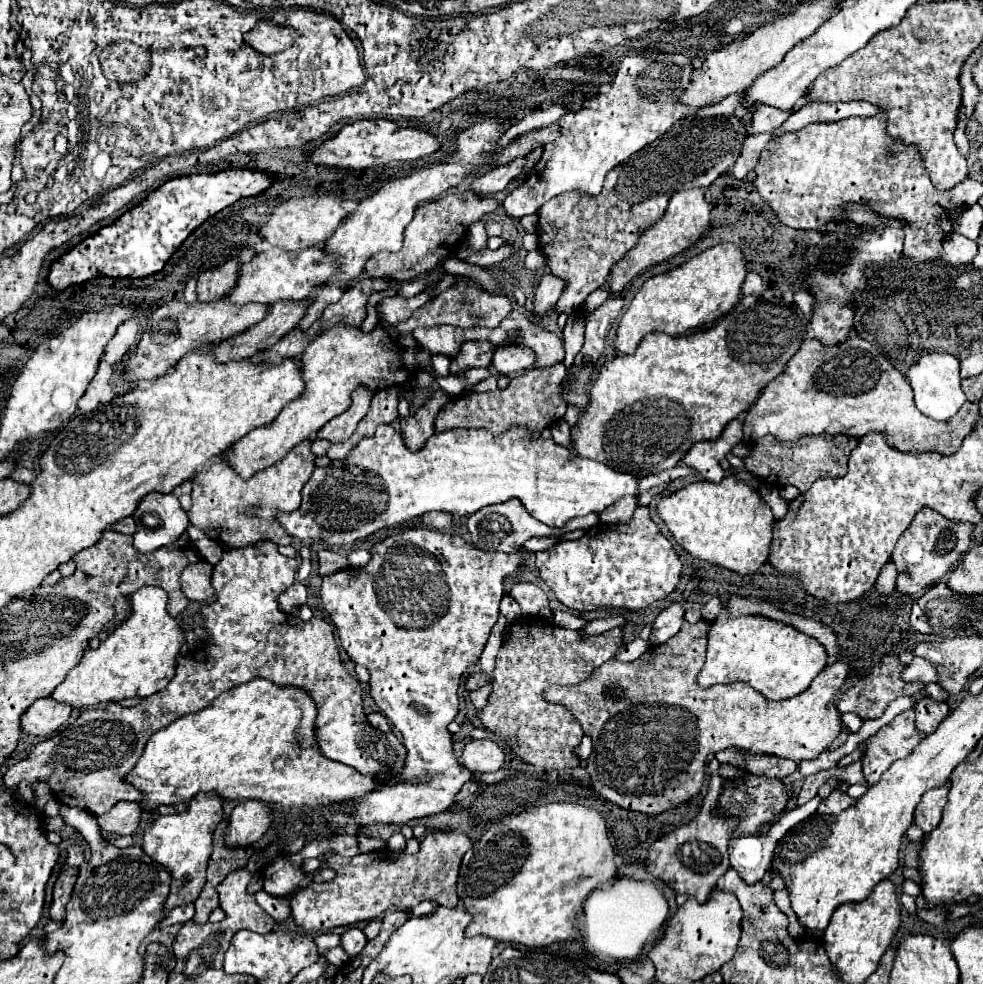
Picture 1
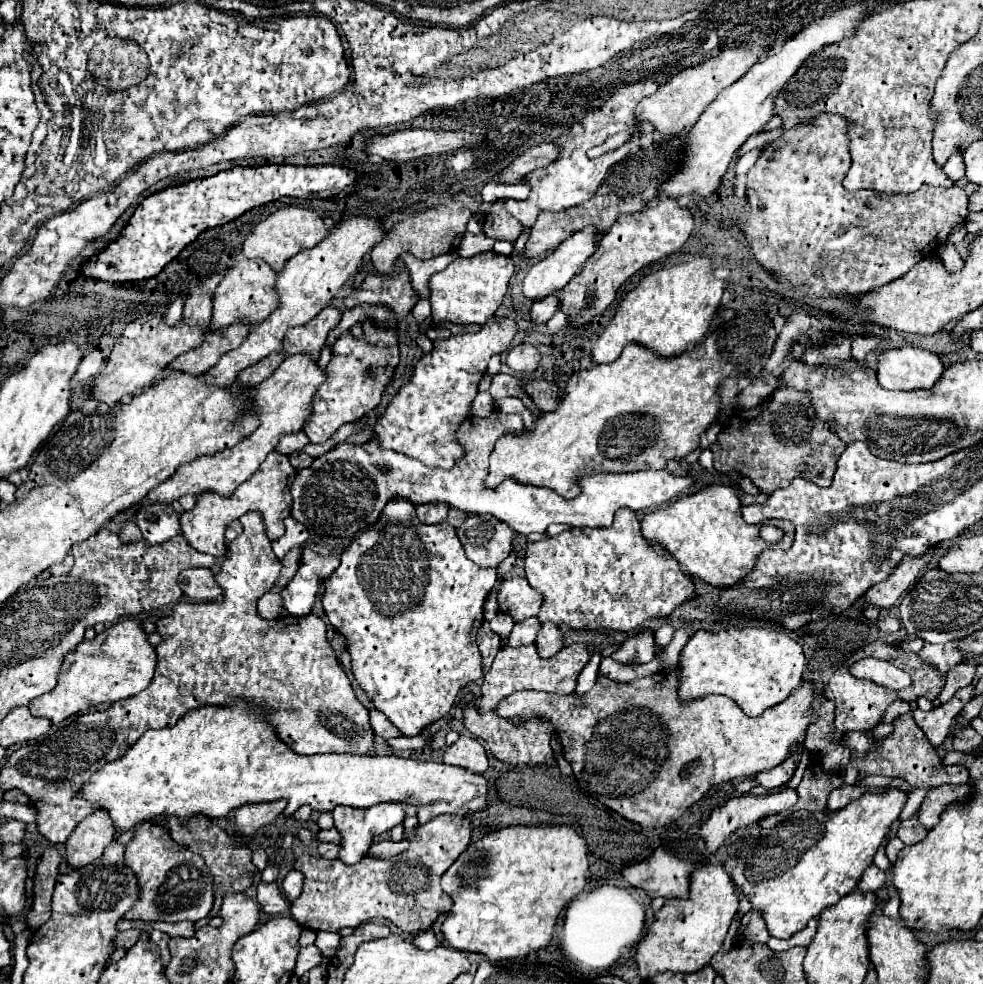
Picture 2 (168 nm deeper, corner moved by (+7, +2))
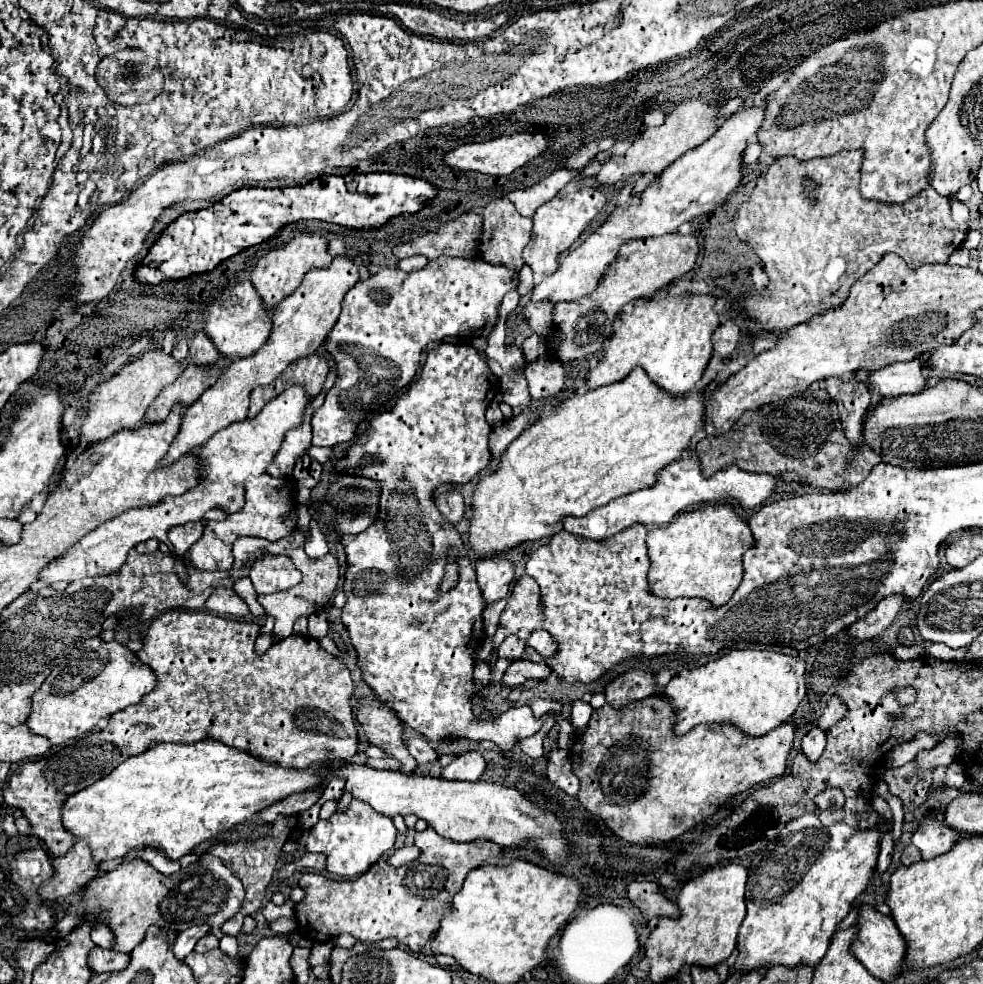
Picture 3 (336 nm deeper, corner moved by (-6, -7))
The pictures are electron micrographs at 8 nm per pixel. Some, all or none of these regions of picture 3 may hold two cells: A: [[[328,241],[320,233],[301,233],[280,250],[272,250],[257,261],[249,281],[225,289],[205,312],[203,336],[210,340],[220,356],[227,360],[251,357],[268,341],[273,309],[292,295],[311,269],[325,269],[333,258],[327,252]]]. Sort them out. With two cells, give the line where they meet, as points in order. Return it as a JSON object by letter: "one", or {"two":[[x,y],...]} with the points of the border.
{"A":{"two":[[250,280],[262,304],[272,310]]}}

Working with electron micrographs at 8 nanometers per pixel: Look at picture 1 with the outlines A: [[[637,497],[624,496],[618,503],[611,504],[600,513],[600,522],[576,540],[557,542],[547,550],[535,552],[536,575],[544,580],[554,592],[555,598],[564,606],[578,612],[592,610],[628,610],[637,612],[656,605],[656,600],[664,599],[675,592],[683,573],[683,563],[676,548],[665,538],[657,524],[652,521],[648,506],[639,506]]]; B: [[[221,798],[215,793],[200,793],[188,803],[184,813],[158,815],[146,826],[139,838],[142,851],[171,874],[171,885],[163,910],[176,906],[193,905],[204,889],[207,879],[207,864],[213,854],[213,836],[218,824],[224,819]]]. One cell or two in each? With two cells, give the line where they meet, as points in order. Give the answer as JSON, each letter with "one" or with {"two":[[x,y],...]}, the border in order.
{"A":{"two":[[638,505],[626,521],[621,523],[600,521]]},"B":"one"}

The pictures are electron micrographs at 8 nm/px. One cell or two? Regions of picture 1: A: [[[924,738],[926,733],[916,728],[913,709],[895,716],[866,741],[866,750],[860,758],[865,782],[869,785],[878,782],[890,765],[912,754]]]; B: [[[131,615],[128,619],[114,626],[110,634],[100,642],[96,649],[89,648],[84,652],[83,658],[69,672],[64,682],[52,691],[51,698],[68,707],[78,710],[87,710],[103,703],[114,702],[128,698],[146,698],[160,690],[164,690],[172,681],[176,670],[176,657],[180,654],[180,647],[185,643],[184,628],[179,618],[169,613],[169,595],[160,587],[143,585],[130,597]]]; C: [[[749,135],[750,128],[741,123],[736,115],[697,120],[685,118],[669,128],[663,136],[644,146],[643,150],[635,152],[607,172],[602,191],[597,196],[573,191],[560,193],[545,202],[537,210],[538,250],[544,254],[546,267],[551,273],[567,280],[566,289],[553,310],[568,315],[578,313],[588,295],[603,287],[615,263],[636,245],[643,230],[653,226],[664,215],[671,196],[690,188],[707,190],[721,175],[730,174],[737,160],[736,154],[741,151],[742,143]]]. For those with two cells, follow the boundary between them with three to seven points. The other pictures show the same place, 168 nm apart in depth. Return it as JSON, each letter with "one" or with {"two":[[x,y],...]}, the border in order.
{"A":"one","B":"one","C":"one"}

